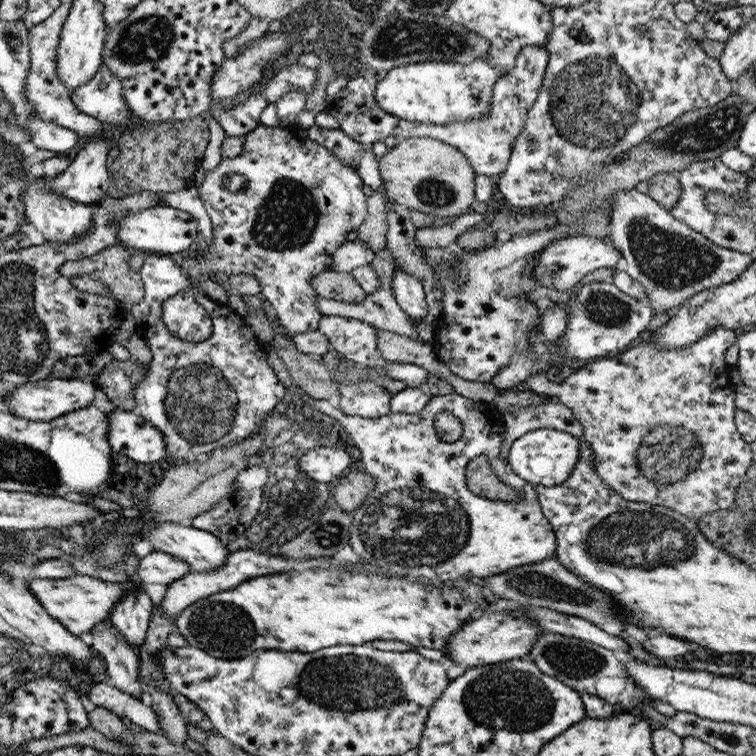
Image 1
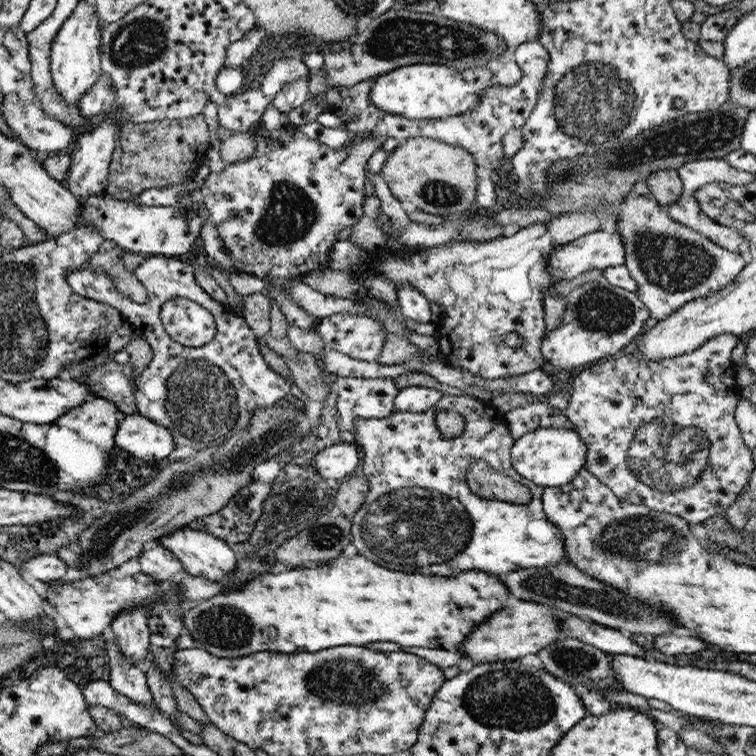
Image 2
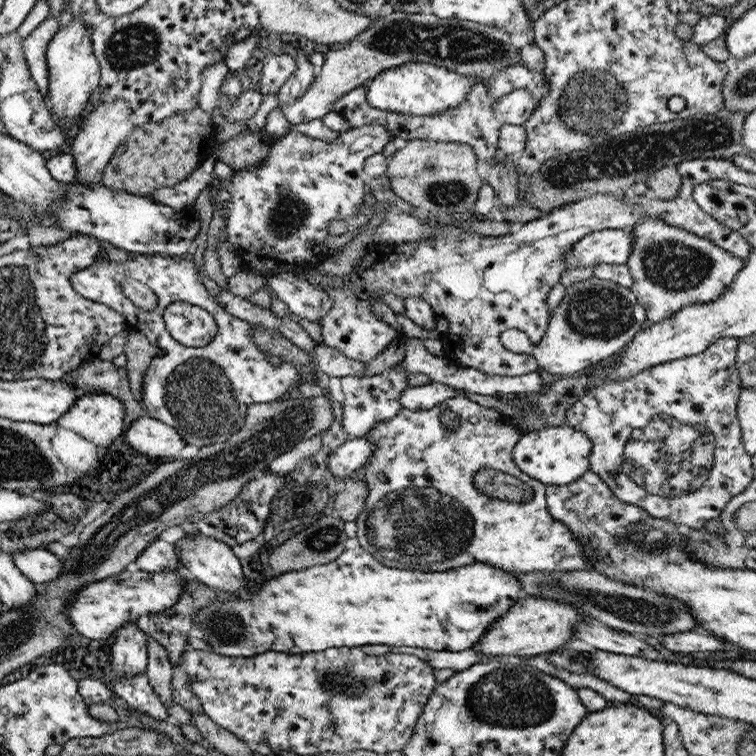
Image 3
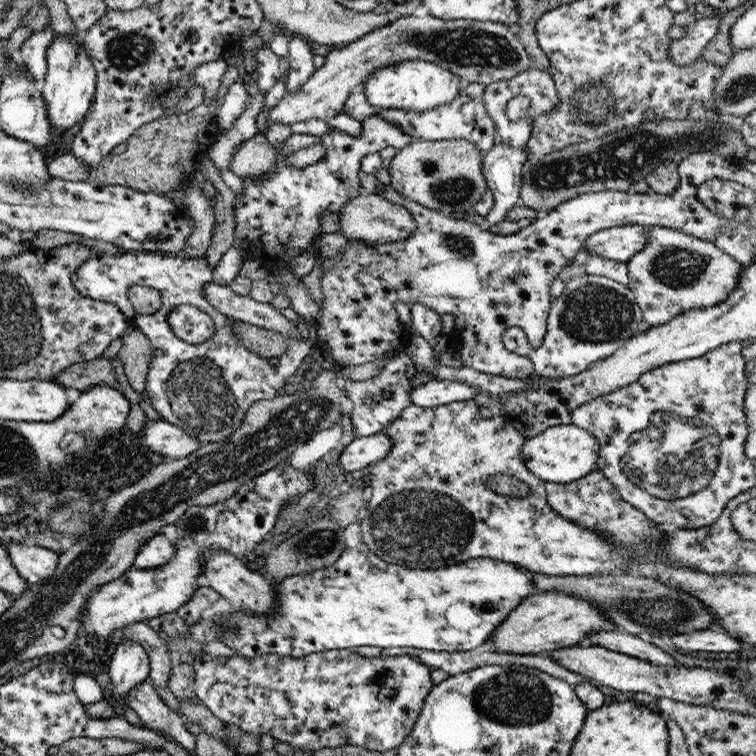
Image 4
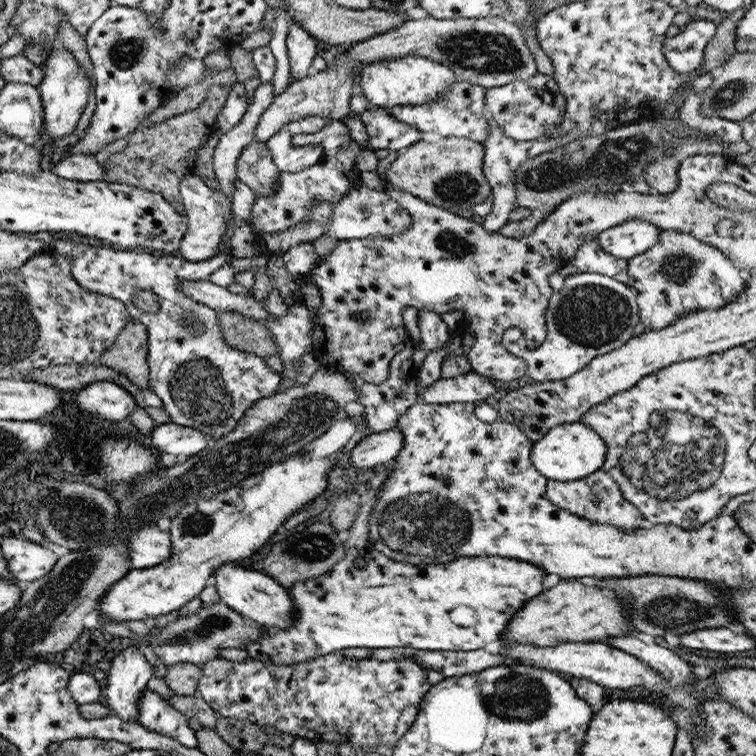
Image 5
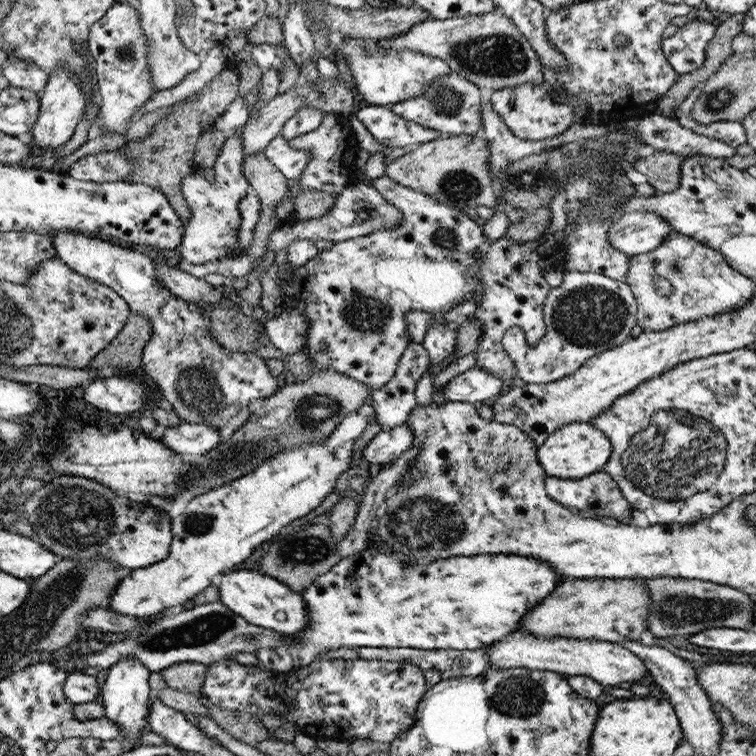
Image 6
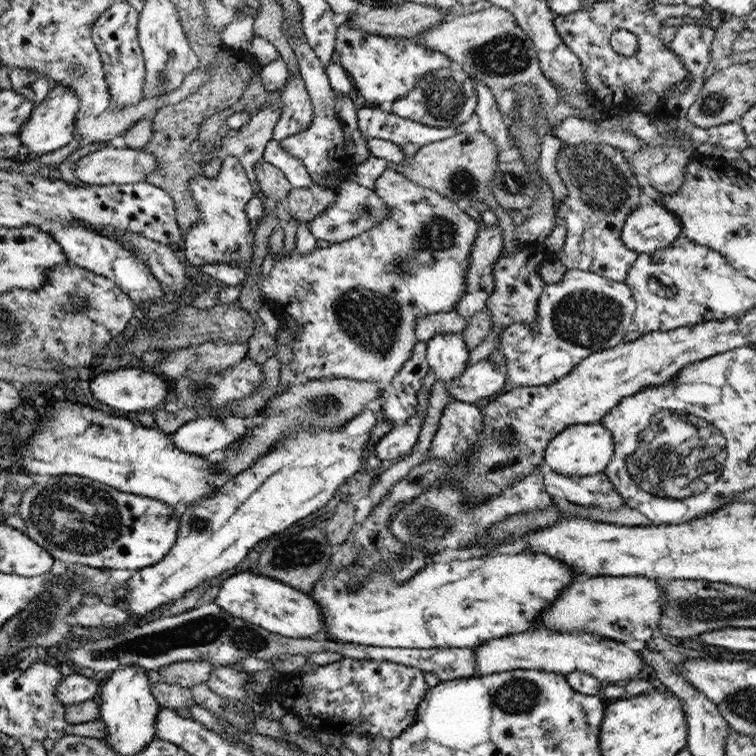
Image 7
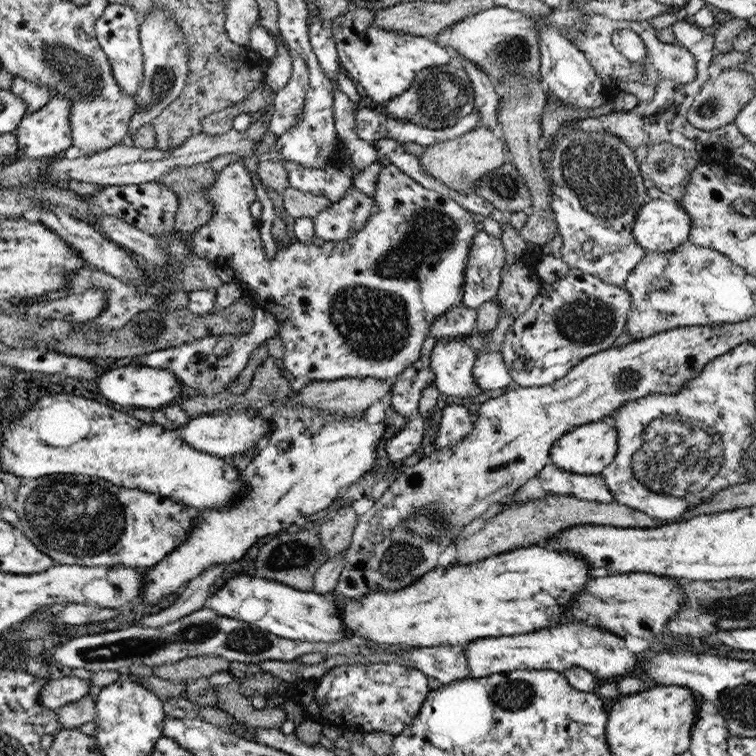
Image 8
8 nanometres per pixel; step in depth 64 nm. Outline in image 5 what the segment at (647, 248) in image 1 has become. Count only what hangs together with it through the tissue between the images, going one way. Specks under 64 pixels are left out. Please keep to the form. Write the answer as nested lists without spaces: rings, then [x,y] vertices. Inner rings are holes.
[[[660,229],[657,242],[626,261],[626,267],[625,284],[633,293],[639,322],[646,330],[661,330],[691,312],[723,308],[745,288],[745,275],[725,254],[681,232]]]

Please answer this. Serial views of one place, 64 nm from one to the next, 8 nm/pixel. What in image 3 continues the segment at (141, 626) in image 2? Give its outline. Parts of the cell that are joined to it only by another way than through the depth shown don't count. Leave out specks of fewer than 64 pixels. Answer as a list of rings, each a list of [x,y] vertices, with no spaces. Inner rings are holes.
[[[135,620],[133,622],[125,622],[123,626],[119,626],[115,631],[115,642],[111,644],[110,648],[112,654],[112,676],[120,677],[121,679],[131,679],[145,673],[146,665],[149,663],[146,633],[136,625]]]

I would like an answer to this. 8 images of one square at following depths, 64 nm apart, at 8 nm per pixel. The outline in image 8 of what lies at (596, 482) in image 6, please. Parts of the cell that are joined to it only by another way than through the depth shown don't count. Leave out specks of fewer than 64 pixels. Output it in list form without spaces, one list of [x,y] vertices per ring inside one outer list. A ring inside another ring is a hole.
[[[548,462],[536,474],[541,488],[546,493],[557,495],[575,495],[577,499],[607,503],[613,501],[611,492],[607,490],[603,478],[597,475],[575,474],[553,467]]]

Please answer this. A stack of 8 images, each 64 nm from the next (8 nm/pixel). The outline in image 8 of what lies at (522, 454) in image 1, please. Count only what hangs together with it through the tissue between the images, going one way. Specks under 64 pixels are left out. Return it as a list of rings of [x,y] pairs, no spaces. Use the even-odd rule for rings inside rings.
[[[611,416],[592,423],[577,425],[559,436],[549,448],[549,462],[553,467],[582,475],[597,475],[611,464],[617,450],[617,431]]]

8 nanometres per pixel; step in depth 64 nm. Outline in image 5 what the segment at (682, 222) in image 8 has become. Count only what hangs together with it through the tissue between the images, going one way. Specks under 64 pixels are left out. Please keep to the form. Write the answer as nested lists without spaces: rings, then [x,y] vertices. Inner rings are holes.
[[[627,219],[597,233],[597,241],[605,253],[628,261],[649,250],[657,242],[659,230],[647,221]]]

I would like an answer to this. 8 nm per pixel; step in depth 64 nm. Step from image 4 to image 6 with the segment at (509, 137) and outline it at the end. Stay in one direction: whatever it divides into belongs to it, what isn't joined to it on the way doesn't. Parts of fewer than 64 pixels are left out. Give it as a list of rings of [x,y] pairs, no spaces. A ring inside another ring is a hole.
[[[546,82],[541,85],[514,85],[494,91],[489,96],[491,109],[516,138],[524,141],[539,141],[559,137],[565,133],[573,124],[573,116],[571,107],[564,101],[564,98],[555,93]]]

